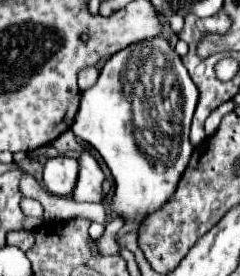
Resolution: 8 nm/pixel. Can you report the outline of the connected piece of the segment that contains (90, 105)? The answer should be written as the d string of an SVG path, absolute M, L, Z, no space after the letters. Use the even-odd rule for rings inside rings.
M126 47L118 53L114 53L104 69L100 71L98 83L82 93L78 115L70 129L74 129L74 135L86 143L90 143L108 165L112 177L114 177L114 193L108 201L108 211L116 217L122 217L126 223L136 223L136 231L140 231L142 221L146 215L158 211L162 203L168 203L178 187L178 179L182 177L190 155L192 145L190 137L170 137L170 143L164 143L166 149L160 149L156 157L146 157L140 153L140 149L134 143L134 131L132 131L132 111L130 103L124 97L122 79L120 75L126 69L126 63L132 55L132 47Z

